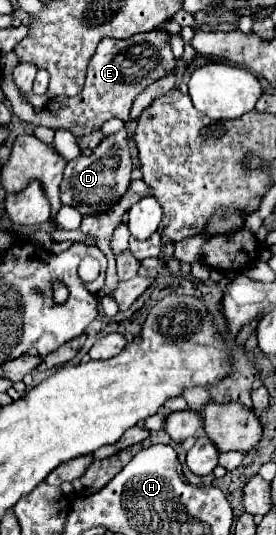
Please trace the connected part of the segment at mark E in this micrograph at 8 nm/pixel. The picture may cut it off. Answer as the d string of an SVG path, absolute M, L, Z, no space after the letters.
M150 30L144 34L130 36L126 40L110 40L104 38L94 56L88 62L88 76L84 90L72 98L52 98L38 114L36 126L48 126L52 130L64 128L70 130L76 138L82 138L94 130L98 130L108 118L120 118L128 122L130 106L134 98L152 82L166 76L174 70L176 58L170 50L170 34L160 30Z

